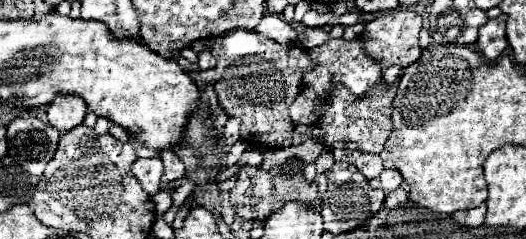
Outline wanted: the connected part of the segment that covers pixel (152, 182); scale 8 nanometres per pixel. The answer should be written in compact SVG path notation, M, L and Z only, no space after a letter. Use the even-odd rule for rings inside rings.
M159 156L137 158L135 164L131 166L131 172L135 174L135 178L141 182L143 190L149 196L159 192L159 182L161 182L161 174L163 174L163 164L161 164Z

